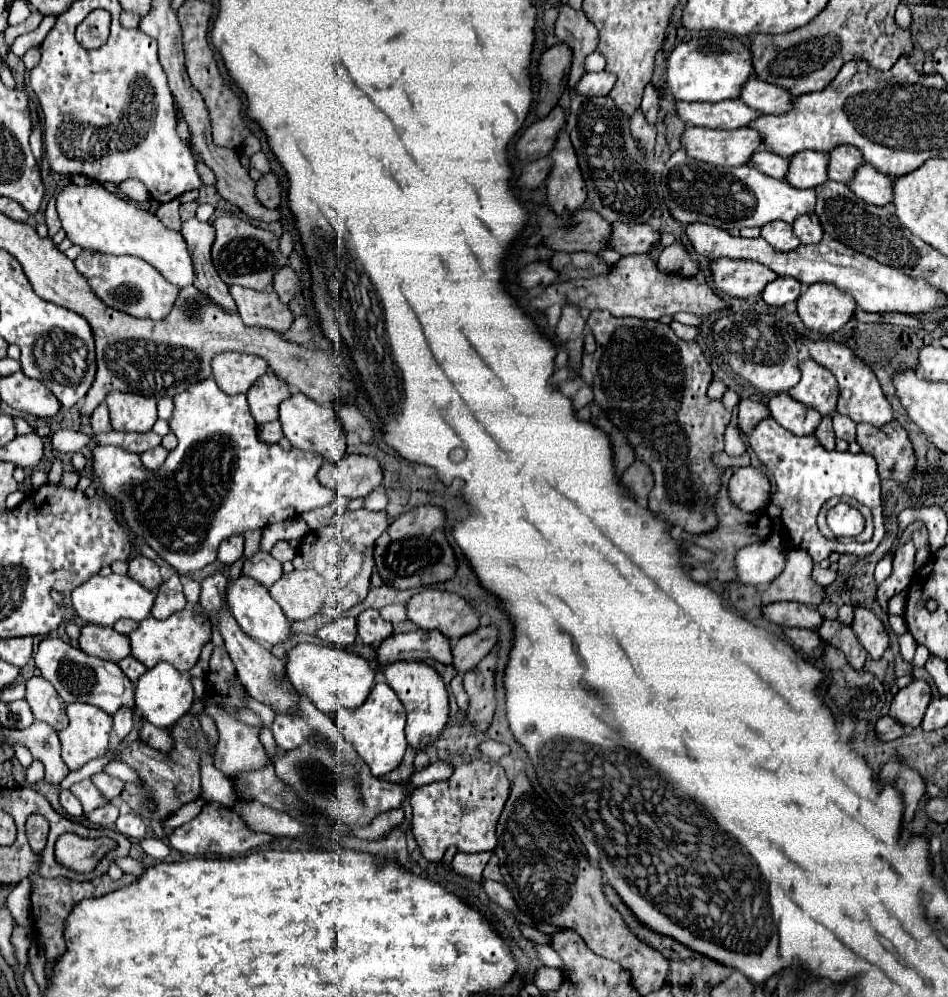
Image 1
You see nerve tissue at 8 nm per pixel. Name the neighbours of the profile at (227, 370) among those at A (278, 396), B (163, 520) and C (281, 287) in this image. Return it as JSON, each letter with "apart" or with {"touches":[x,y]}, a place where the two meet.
{"A":{"touches":[256,380]},"B":{"touches":[223,390]},"C":"apart"}

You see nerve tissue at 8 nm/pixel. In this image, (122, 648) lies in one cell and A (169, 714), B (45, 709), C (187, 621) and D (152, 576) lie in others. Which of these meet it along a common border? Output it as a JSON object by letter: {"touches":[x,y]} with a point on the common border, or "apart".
{"A":"apart","B":"apart","C":{"touches":[129,643]},"D":"apart"}

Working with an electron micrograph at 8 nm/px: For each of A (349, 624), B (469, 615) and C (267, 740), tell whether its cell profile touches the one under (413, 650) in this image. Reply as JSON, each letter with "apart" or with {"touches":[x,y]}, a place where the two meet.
{"A":"apart","B":{"touches":[439,632]},"C":"apart"}

